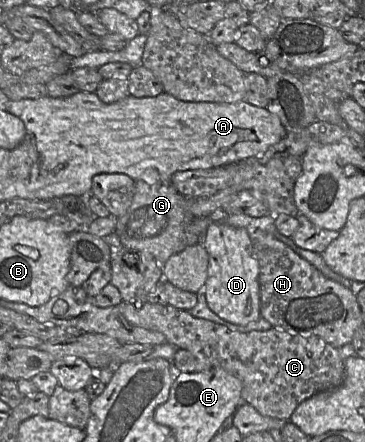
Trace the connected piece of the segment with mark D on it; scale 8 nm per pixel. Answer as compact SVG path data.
M211 222L202 245L209 257L204 285L208 307L220 318L233 324L246 325L258 320L261 317L259 263L247 230L224 222Z

